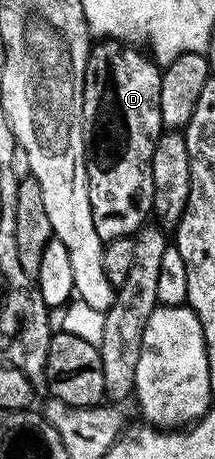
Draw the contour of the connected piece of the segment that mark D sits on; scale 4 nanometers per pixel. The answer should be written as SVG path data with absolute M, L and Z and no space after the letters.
M103 39L96 42L87 57L87 80L83 86L83 136L87 150L87 184L89 205L93 213L93 229L104 244L114 239L134 236L148 222L153 201L153 149L164 130L161 117L160 64L143 55L142 50L124 45L118 39Z

